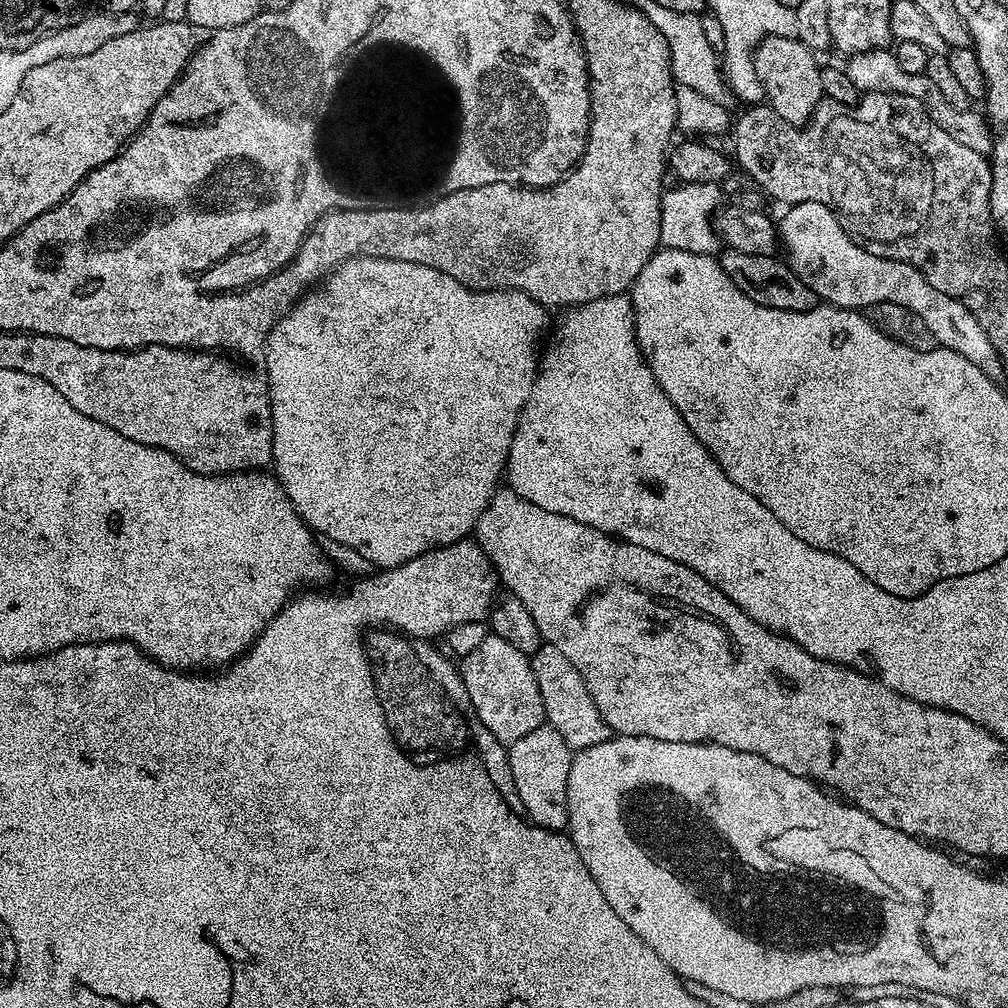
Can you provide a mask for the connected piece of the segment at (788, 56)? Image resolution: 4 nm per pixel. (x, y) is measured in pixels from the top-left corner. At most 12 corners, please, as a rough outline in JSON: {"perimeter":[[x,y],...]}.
{"perimeter":[[767,36],[754,66],[767,107],[797,126],[824,96],[798,39]]}

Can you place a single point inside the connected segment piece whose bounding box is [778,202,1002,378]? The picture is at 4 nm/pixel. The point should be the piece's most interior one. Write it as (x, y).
(843, 273)

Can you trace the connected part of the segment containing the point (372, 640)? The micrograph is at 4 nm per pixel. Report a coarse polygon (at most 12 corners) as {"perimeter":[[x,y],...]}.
{"perimeter":[[400,630],[366,655],[395,747],[436,764],[468,740],[456,704]]}

